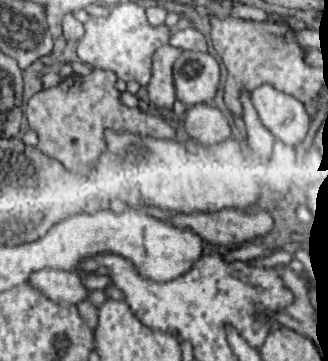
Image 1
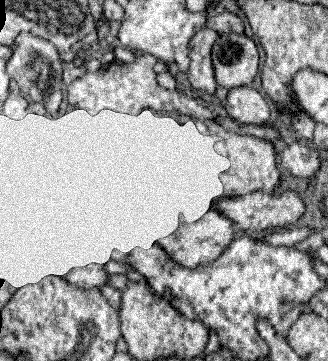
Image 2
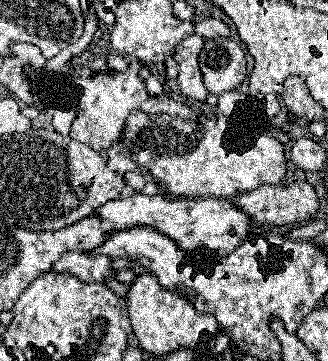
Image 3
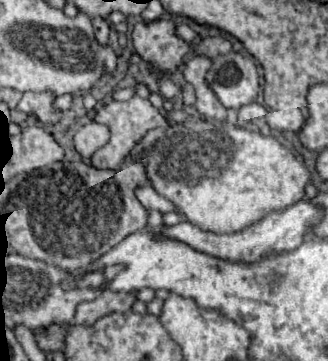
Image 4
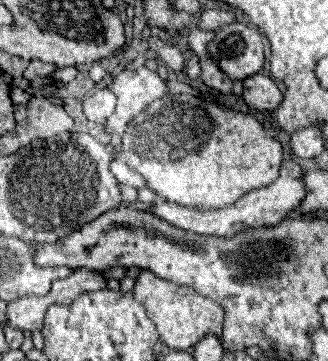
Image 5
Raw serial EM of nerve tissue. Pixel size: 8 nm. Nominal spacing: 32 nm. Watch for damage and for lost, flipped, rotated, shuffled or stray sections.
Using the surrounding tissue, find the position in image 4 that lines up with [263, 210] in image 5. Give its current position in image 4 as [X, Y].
[286, 231]

